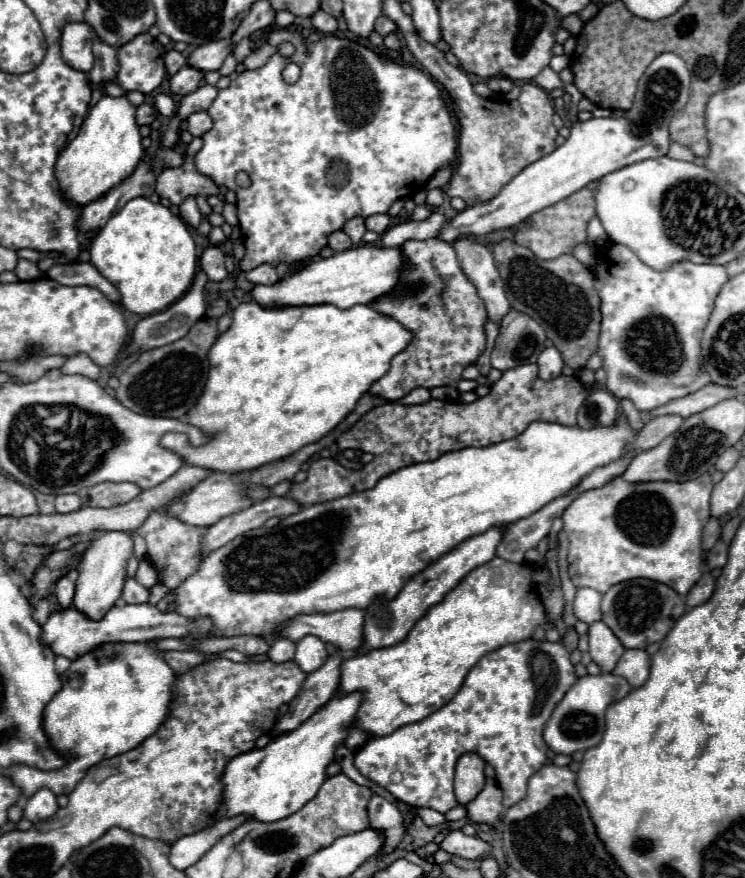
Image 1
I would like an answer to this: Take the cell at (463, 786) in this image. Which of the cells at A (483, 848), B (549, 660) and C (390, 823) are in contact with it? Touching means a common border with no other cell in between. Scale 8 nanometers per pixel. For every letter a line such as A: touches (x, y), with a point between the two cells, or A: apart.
A: apart
B: touches (454, 771)
C: apart

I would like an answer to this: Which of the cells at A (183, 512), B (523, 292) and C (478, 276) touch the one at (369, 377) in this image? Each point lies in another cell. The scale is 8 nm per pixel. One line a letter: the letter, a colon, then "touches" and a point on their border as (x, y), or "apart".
A: touches (224, 473)
B: apart
C: apart

